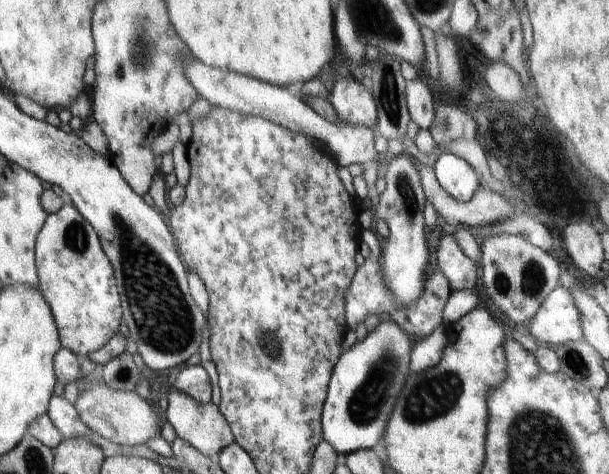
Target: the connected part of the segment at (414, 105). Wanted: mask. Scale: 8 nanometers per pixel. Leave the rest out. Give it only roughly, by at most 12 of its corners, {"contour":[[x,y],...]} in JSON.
{"contour":[[420,80],[406,81],[411,119],[429,130],[434,120],[430,90]]}

